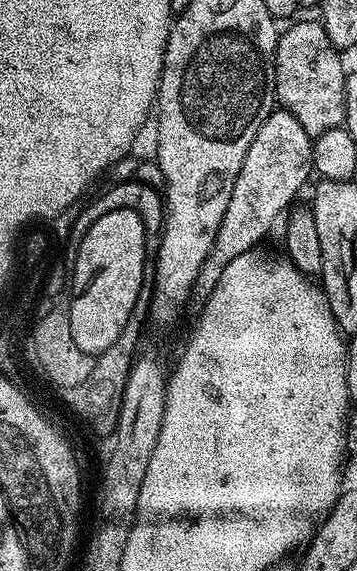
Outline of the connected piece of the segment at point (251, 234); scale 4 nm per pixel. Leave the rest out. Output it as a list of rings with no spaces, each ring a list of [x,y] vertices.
[[[280,108],[274,109],[260,126],[244,157],[243,168],[236,177],[235,188],[232,189],[231,199],[228,200],[216,234],[216,244],[196,277],[194,289],[197,294],[209,295],[223,276],[223,268],[231,260],[257,248],[256,245],[270,232],[309,174],[312,175],[312,162],[312,138],[303,131],[303,126],[295,116]]]

